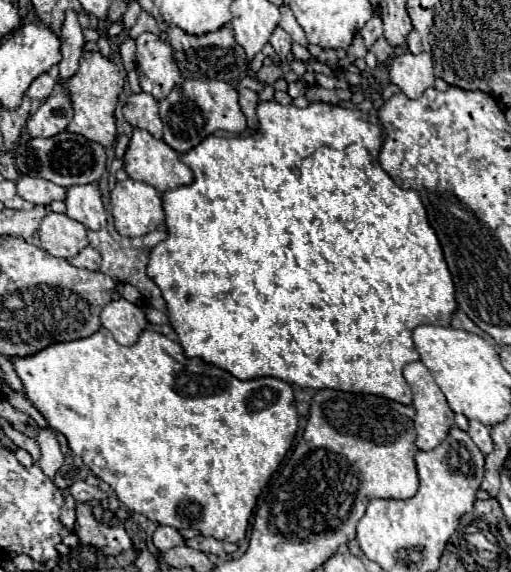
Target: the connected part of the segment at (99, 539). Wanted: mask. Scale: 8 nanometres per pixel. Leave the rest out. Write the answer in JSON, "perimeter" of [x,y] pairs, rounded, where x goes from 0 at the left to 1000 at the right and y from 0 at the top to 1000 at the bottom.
{"perimeter":[[[151,881],[151,913],[147,934],[162,951],[186,955],[209,972],[229,972],[233,965],[256,958],[256,944],[237,916],[194,913],[182,899],[178,881]]]}

